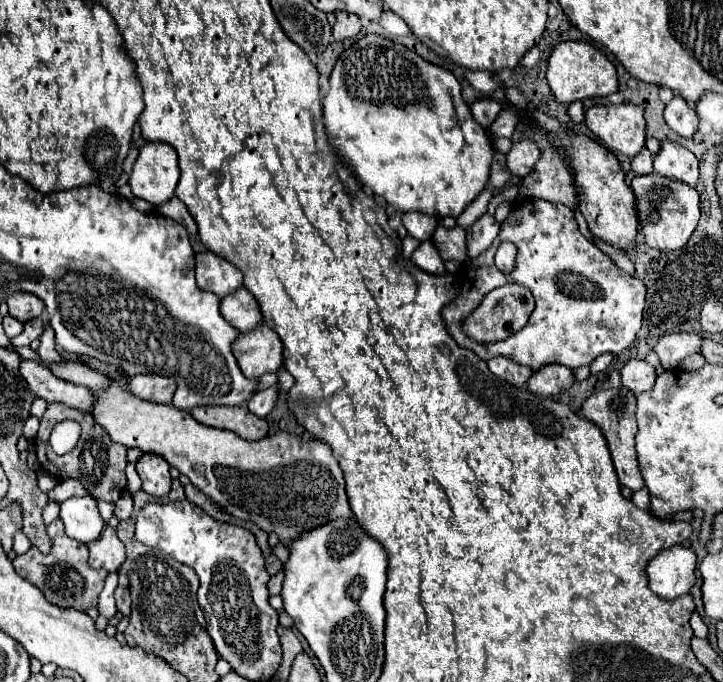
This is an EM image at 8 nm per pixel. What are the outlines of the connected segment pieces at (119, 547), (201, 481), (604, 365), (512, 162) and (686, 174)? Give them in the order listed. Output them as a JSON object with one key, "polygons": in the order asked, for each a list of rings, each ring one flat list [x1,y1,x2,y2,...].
{"polygons":[[[104,527,102,535,94,541,94,543,88,543,88,551,90,551,90,567,94,569,106,569,106,571,116,571,122,561,126,559,126,553,124,553,124,545,120,543,118,535,116,535,116,529,112,527]],[[116,377,110,379,106,389,94,391,92,395,92,417,114,443,164,457,170,467,188,475,218,505,238,519,256,523,266,533,276,531,282,543,290,543,296,535,328,523,328,519,348,517,352,513,342,469,330,445,320,439,278,431,260,441,246,441,232,431,198,423,190,411,138,399]],[[611,353,604,354,602,357,597,357,590,365,591,374,594,375,606,371,612,363,613,358,614,356]],[[522,139,522,141,514,143,510,153,506,155,508,169,512,171,512,175,516,175,520,179,524,179,526,175,530,175,534,171,534,165,538,163,538,159,540,159,540,149,530,139]],[[664,141,660,153,654,159,654,171,694,187,698,179,698,159,686,147,676,145,672,141]]]}

